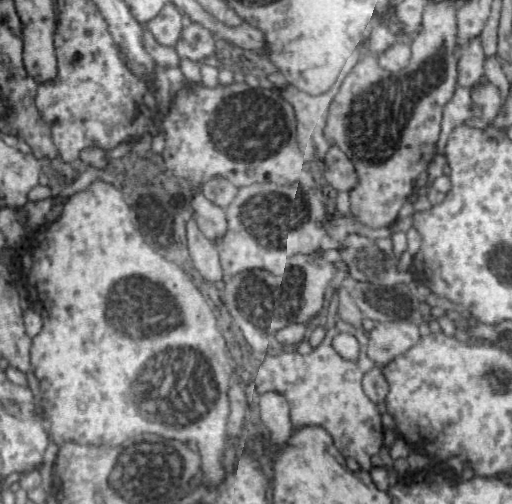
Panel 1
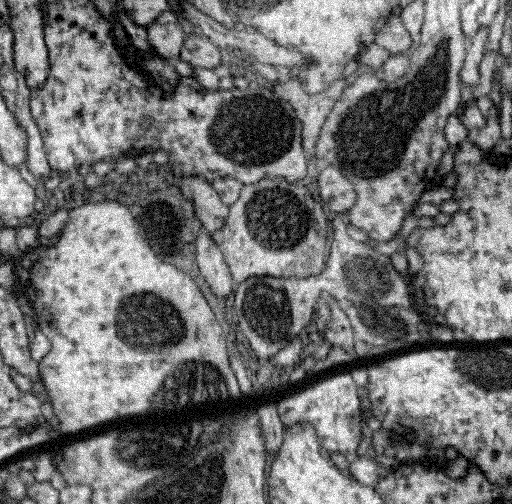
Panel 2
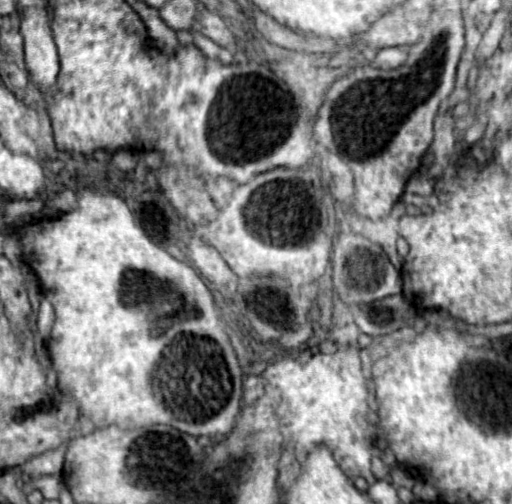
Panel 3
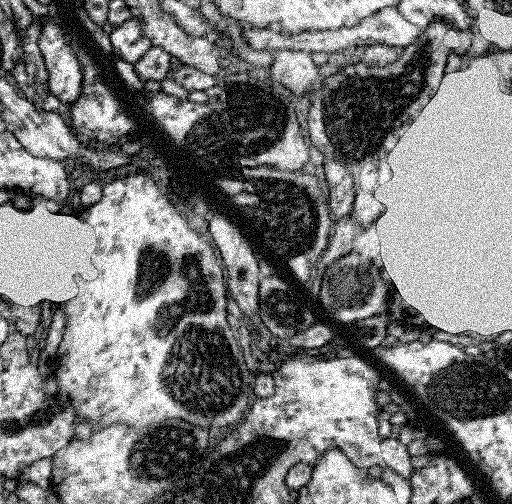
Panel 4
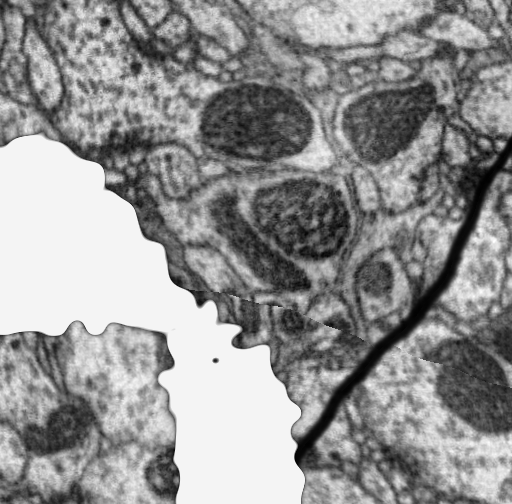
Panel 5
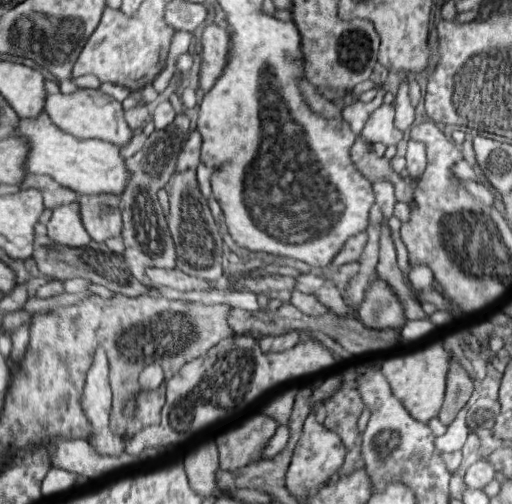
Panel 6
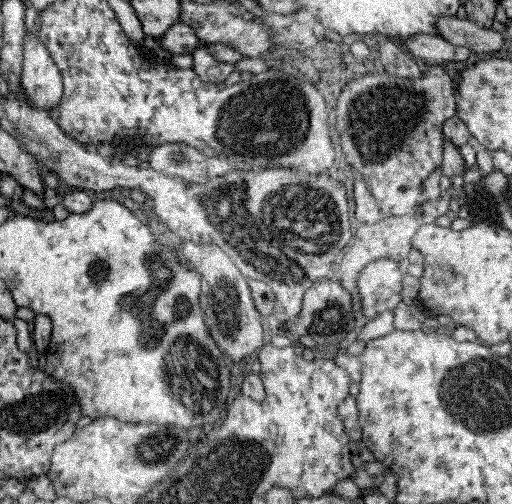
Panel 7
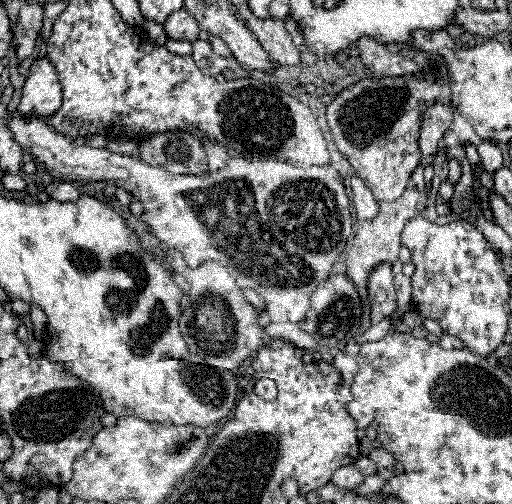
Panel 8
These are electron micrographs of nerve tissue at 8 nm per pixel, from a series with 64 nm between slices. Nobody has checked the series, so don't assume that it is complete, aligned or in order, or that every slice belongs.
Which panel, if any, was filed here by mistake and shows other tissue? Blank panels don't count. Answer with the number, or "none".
6

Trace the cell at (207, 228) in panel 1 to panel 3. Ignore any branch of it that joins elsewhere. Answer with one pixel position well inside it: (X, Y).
(188, 195)

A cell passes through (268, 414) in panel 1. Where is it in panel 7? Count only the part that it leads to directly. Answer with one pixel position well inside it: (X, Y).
(281, 501)

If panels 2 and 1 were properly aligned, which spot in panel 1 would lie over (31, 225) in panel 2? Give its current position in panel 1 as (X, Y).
(33, 203)

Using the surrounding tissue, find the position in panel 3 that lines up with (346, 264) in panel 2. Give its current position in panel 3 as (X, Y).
(346, 258)

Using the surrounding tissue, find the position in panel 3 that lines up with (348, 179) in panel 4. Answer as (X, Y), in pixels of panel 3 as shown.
(351, 174)

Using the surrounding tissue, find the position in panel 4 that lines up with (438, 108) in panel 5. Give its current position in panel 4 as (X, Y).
(423, 98)

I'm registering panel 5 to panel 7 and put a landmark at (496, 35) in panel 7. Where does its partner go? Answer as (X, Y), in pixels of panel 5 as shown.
(501, 37)

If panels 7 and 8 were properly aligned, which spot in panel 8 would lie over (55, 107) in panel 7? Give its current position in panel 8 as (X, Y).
(50, 107)

